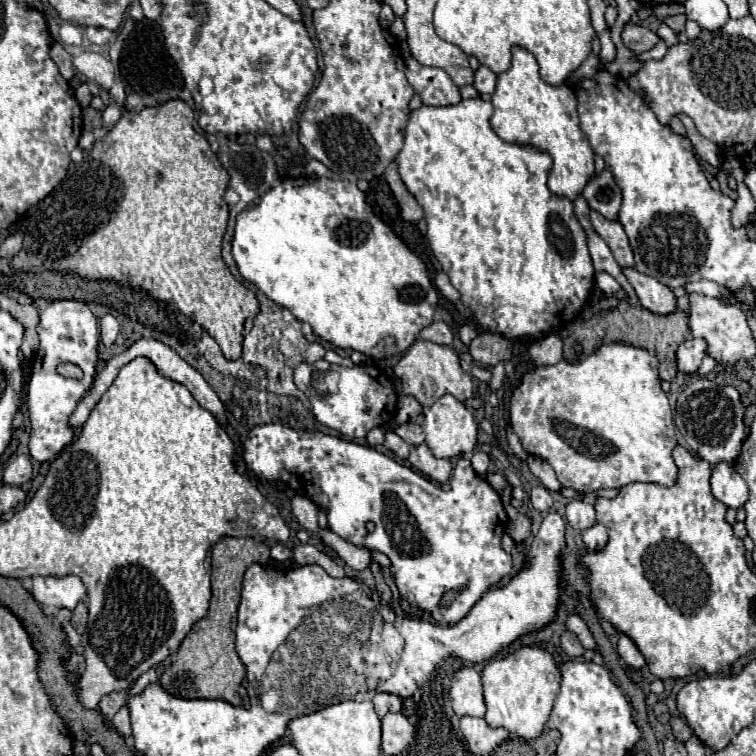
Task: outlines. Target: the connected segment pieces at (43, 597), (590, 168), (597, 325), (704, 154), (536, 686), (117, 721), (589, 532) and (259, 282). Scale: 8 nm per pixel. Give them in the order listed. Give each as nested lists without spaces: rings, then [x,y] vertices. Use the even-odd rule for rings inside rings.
[[[74,574],[68,576],[32,576],[34,588],[32,594],[40,604],[48,604],[54,608],[70,608],[74,610],[78,600],[86,596],[86,588],[82,580]]]
[[[512,48],[512,68],[498,76],[492,106],[494,114],[490,124],[494,132],[504,142],[534,146],[540,152],[550,154],[554,160],[554,168],[548,178],[550,192],[574,202],[594,174],[594,152],[586,134],[578,126],[578,102],[574,90],[568,84],[546,84],[540,76],[536,58],[524,48]]]
[[[620,300],[620,304],[614,310],[608,311],[610,312],[604,318],[602,316],[598,318],[598,322],[588,320],[584,324],[578,324],[578,338],[580,338],[580,342],[576,342],[575,345],[583,346],[582,348],[575,348],[576,352],[572,352],[572,354],[566,350],[564,358],[572,360],[572,362],[578,362],[595,352],[603,343],[622,342],[622,344],[630,344],[630,346],[644,348],[644,350],[652,352],[658,358],[658,362],[660,362],[660,378],[672,382],[676,378],[676,372],[678,372],[678,368],[676,368],[676,348],[688,336],[688,316],[682,310],[676,310],[672,314],[668,314],[668,316],[658,316],[658,314],[648,312],[642,306],[632,306],[626,300]],[[586,342],[590,342],[590,344],[586,344]]]
[[[680,114],[678,118],[684,122],[684,126],[686,126],[686,130],[688,130],[688,138],[690,138],[690,142],[692,142],[694,148],[696,148],[696,154],[698,154],[704,162],[712,164],[714,168],[720,168],[720,162],[722,162],[720,148],[718,148],[714,142],[710,142],[708,138],[700,136],[698,130],[696,130],[696,126],[694,126],[694,122],[692,122],[686,114]]]
[[[524,646],[504,658],[494,658],[482,670],[482,684],[488,726],[506,728],[524,740],[540,738],[560,690],[560,670],[552,654],[538,646]]]
[[[124,704],[114,716],[112,716],[112,724],[118,732],[122,732],[126,738],[132,736],[132,728],[130,728],[130,712],[128,712],[128,706]]]
[[[594,524],[592,528],[586,528],[582,532],[582,540],[586,544],[588,550],[600,550],[606,546],[608,542],[608,534],[606,534],[606,528],[602,524]]]
[[[318,176],[286,178],[278,186],[270,188],[260,198],[258,204],[242,210],[236,216],[236,228],[234,228],[234,238],[232,238],[232,256],[236,260],[240,276],[244,280],[248,280],[258,290],[262,290],[272,302],[288,308],[300,322],[308,322],[316,336],[328,340],[336,348],[358,350],[372,358],[390,358],[390,356],[402,354],[406,348],[410,348],[410,344],[414,342],[418,332],[432,324],[432,316],[434,316],[434,310],[438,304],[438,290],[432,286],[424,262],[406,248],[406,244],[392,232],[390,226],[386,226],[380,218],[374,216],[372,208],[366,204],[366,194],[354,182],[346,182],[346,180],[338,180],[338,178],[318,178]]]

